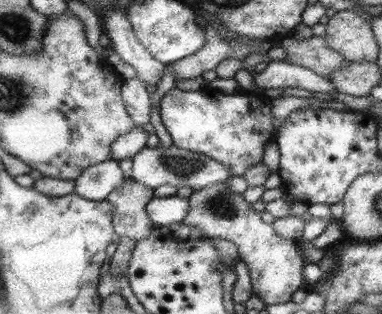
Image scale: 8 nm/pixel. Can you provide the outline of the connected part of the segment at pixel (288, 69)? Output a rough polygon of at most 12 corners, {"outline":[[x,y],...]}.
{"outline":[[271,61],[251,71],[259,90],[300,88],[309,92],[336,91],[313,71]]}

